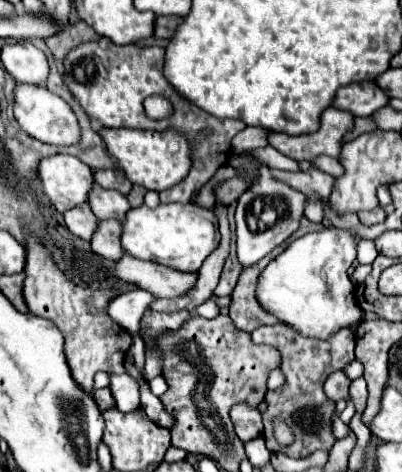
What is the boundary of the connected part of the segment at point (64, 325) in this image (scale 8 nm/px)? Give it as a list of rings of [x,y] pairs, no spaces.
[[[27,232],[27,264],[25,264],[25,286],[23,296],[29,306],[31,314],[37,314],[41,318],[49,318],[55,322],[55,326],[61,330],[65,338],[65,356],[67,364],[71,368],[73,378],[77,384],[91,392],[93,390],[93,376],[99,370],[123,374],[125,372],[125,356],[131,346],[131,334],[117,326],[109,314],[107,306],[109,302],[119,296],[119,290],[91,290],[91,288],[79,288],[73,282],[65,278],[65,274],[57,268],[53,262],[49,250],[43,246],[43,242]]]

